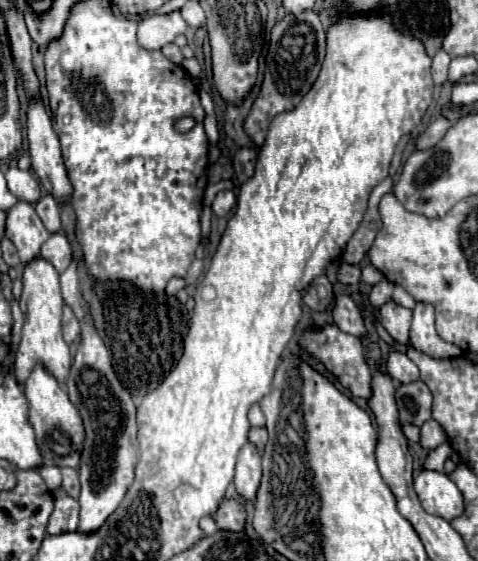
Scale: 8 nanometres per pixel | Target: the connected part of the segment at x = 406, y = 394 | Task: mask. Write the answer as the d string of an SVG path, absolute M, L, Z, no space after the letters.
M423 381L397 385L395 403L399 409L399 419L403 423L421 427L427 419L431 419L431 391Z

